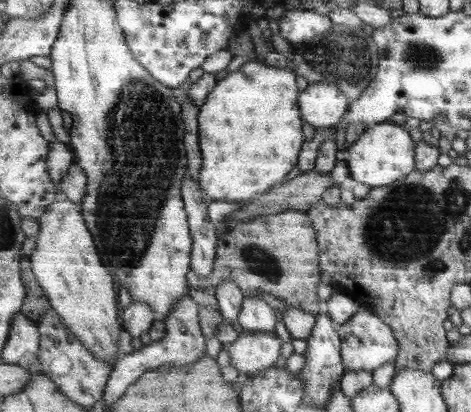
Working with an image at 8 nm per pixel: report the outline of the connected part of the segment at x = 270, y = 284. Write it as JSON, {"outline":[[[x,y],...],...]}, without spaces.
{"outline":[[[293,209],[254,216],[244,223],[237,222],[219,240],[214,273],[208,278],[197,274],[191,276],[189,286],[215,295],[216,288],[227,279],[236,282],[247,297],[267,292],[287,305],[319,316],[324,311],[324,304],[318,295],[320,284],[323,283],[322,264],[317,232],[310,214]]]}

